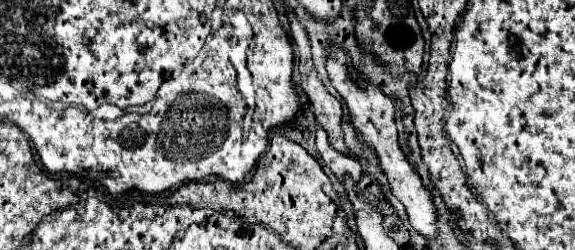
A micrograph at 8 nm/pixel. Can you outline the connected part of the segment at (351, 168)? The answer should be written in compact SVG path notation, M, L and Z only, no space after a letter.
M318 126L316 130L316 148L322 156L322 160L326 162L326 166L334 172L334 176L344 182L344 178L352 178L354 186L360 182L362 176L362 164L356 162L354 158L338 152L330 142L328 142L328 134L324 132L324 128Z

